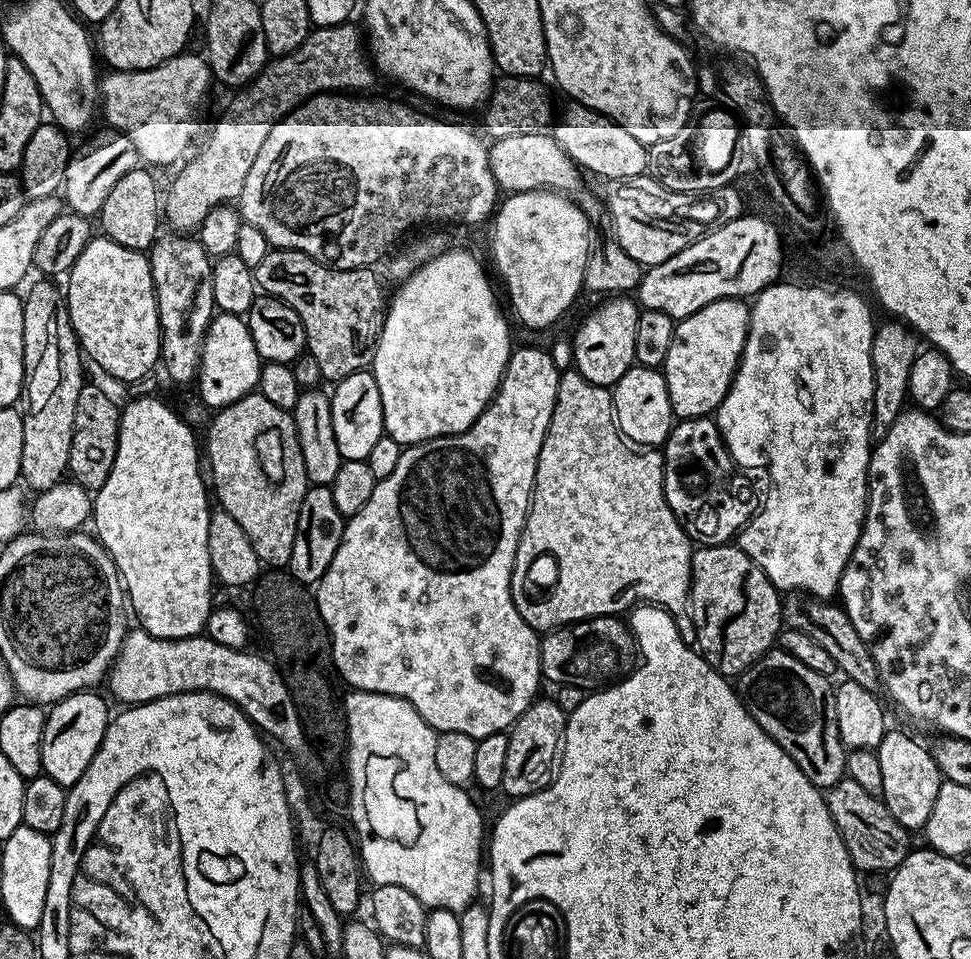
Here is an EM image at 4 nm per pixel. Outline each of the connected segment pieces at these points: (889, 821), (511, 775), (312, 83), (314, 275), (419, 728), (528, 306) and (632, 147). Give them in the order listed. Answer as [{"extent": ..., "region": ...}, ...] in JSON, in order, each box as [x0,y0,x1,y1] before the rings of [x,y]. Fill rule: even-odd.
[{"extent":[825,776,912,873],"region":[[[845,776],[827,791],[825,800],[852,865],[859,873],[895,871],[908,856],[912,846],[909,831],[890,814],[881,797],[869,794],[858,782]]]},{"extent":[500,698,565,798],"region":[[[552,698],[533,700],[532,705],[517,718],[507,733],[509,745],[506,749],[500,784],[502,792],[505,792],[508,798],[532,796],[535,792],[541,792],[550,783],[550,773],[557,763],[558,753],[562,748],[565,723],[565,712]]]},{"extent":[162,22,378,234],"region":[[[352,22],[336,24],[332,28],[317,27],[309,32],[298,50],[269,59],[265,68],[259,72],[252,83],[244,85],[235,93],[236,96],[224,108],[224,113],[216,120],[208,141],[200,148],[200,153],[177,174],[172,180],[172,189],[168,192],[168,200],[163,201],[162,216],[169,229],[180,234],[188,234],[199,229],[200,224],[219,204],[232,204],[239,201],[242,186],[246,186],[246,178],[254,167],[254,158],[258,158],[262,146],[266,142],[270,130],[279,120],[287,118],[292,111],[306,103],[311,96],[321,94],[360,94],[363,88],[368,88],[378,77],[377,69],[366,51],[366,40],[361,29]]]},{"extent":[254,248,386,382],"region":[[[272,248],[258,262],[254,269],[256,273],[256,287],[261,293],[278,298],[298,314],[302,326],[306,330],[308,347],[306,352],[314,356],[325,381],[339,382],[355,372],[371,369],[372,359],[376,353],[376,346],[380,339],[380,332],[384,329],[384,313],[386,311],[386,296],[380,289],[380,280],[367,268],[330,268],[299,252],[293,248]]]},{"extent":[342,690,486,914],"region":[[[355,690],[347,693],[349,696],[342,700],[342,711],[346,721],[346,761],[348,760],[348,800],[352,804],[352,824],[356,827],[355,839],[358,841],[358,855],[362,861],[363,871],[372,879],[373,885],[389,884],[390,886],[406,886],[410,894],[422,902],[425,909],[445,908],[457,914],[471,906],[477,899],[476,887],[480,884],[480,847],[486,844],[486,828],[484,832],[484,816],[476,809],[476,804],[467,796],[463,787],[456,787],[438,772],[437,763],[434,762],[436,729],[431,728],[425,720],[420,717],[418,710],[410,706],[402,698],[387,696],[386,694],[374,694],[373,692],[357,692]]]},{"extent":[492,192,594,328],"region":[[[513,192],[494,213],[496,225],[492,228],[492,260],[508,287],[512,308],[528,328],[548,328],[572,303],[584,288],[584,271],[588,254],[594,247],[594,226],[575,202],[559,192]]]},{"extent":[550,102,647,182],"region":[[[572,102],[569,105],[561,116],[559,113],[550,135],[585,173],[593,172],[604,180],[612,180],[608,182],[636,182],[641,179],[640,175],[643,177],[647,173],[647,147],[638,142],[638,138],[634,138],[634,134],[630,134],[626,126],[617,124],[615,120],[595,112],[593,108],[588,108],[584,104]]]}]

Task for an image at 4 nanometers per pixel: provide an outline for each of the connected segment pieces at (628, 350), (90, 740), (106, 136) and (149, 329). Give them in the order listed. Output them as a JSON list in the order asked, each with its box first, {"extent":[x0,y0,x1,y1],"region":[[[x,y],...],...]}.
[{"extent":[572,298,641,386],"region":[[[612,298],[609,304],[596,308],[580,324],[576,337],[572,340],[572,356],[576,359],[576,368],[584,380],[592,384],[611,386],[626,374],[628,368],[633,367],[634,330],[638,330],[638,318],[641,309],[628,298]]]},{"extent":[42,690,110,786],"region":[[[96,690],[75,692],[47,709],[46,726],[42,734],[42,772],[43,775],[54,778],[54,782],[65,786],[78,782],[86,766],[90,766],[98,746],[102,746],[110,713],[109,701],[104,701],[98,693]]]},{"extent":[62,131,141,218],"region":[[[107,131],[90,137],[77,152],[75,149],[69,155],[62,185],[62,200],[69,212],[77,212],[78,215],[89,218],[99,217],[102,202],[106,202],[110,190],[114,190],[118,178],[122,178],[122,174],[130,174],[130,170],[134,170],[141,163],[134,142],[130,142],[124,132]]]},{"extent":[66,234,160,380],"region":[[[100,234],[78,254],[78,262],[66,273],[66,303],[68,317],[76,331],[76,339],[85,357],[88,356],[108,376],[116,380],[140,380],[152,367],[157,367],[160,355],[160,319],[156,309],[156,291],[152,281],[152,265],[143,252],[135,252]]]}]

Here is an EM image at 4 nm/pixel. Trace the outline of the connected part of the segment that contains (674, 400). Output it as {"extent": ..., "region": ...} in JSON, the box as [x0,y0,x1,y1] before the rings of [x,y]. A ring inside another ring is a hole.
{"extent":[662,298,749,421],"region":[[[729,298],[710,302],[710,306],[702,306],[702,310],[690,314],[685,320],[677,323],[674,330],[674,342],[670,342],[670,351],[666,353],[666,362],[662,366],[666,390],[670,394],[672,414],[677,421],[693,420],[696,416],[708,416],[715,413],[722,398],[726,398],[732,379],[736,377],[740,355],[746,346],[749,315],[749,305],[743,299]]]}

